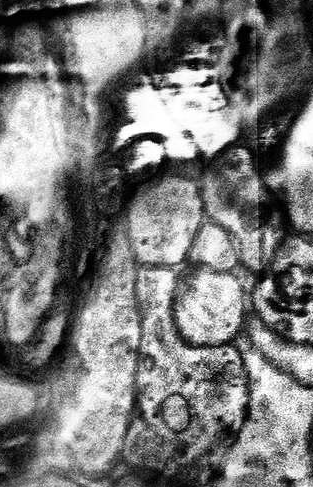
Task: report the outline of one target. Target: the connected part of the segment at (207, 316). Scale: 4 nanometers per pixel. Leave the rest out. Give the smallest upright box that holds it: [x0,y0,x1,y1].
[175,268,247,347]

